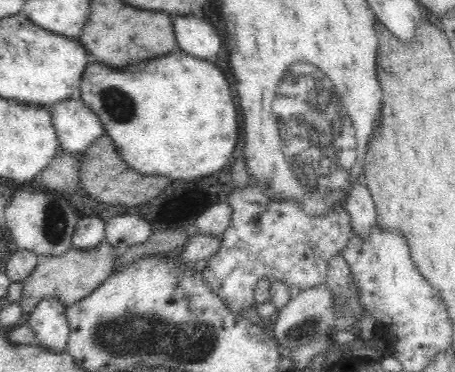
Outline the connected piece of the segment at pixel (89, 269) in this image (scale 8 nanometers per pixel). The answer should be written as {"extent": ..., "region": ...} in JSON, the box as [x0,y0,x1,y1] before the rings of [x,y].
{"extent":[18,239,119,319],"region":[[[106,239],[91,249],[72,247],[59,255],[40,256],[34,270],[21,282],[23,288],[18,302],[24,319],[28,318],[29,312],[34,308],[34,305],[44,297],[56,297],[69,307],[71,304],[80,301],[81,298],[88,296],[108,276],[114,273],[119,256],[118,251]]]}

